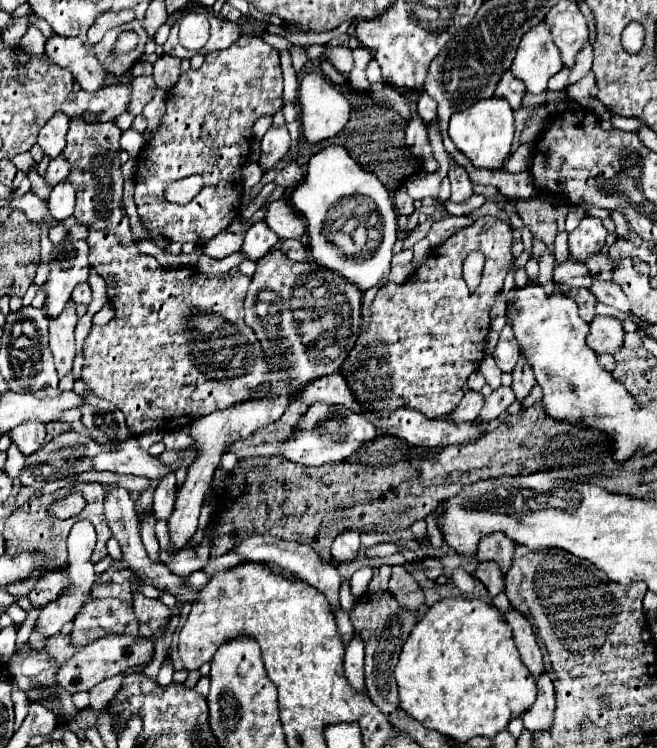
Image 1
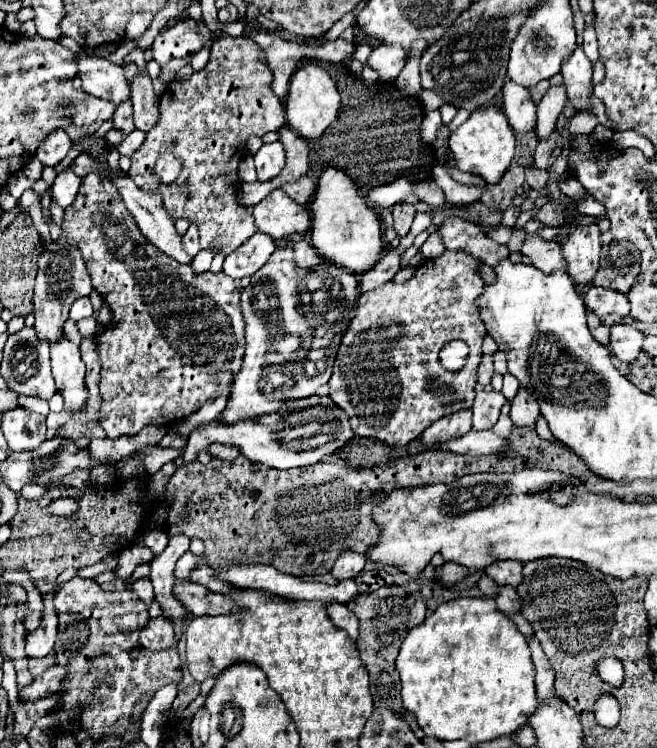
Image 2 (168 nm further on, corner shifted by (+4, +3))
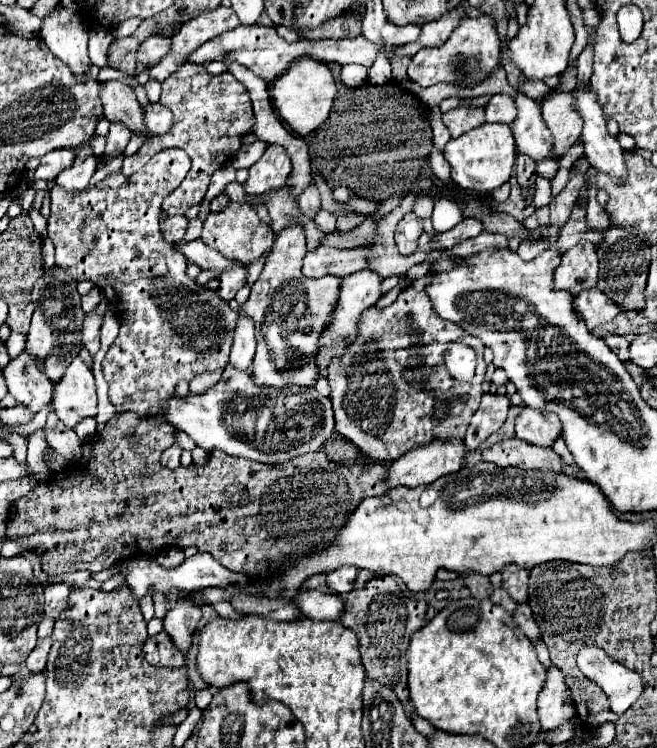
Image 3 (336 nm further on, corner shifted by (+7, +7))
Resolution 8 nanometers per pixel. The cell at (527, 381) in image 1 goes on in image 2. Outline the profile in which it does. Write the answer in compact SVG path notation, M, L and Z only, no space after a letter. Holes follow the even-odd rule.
M519 389L515 399L511 401L511 419L521 429L535 429L537 419L541 417L541 411L537 407L537 401L533 395L525 389Z

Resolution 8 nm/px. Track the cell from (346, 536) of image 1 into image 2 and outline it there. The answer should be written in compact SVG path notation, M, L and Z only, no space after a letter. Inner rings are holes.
M345 551L345 553L341 553L339 559L335 561L335 567L333 567L331 575L333 575L335 581L355 579L355 577L361 573L365 561L367 561L365 555L361 555L361 553L353 553L353 551Z

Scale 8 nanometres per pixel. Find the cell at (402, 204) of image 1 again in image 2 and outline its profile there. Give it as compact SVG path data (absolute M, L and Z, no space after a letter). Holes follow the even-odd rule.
M395 205L393 207L393 229L399 237L405 237L409 233L413 217L415 217L413 205Z

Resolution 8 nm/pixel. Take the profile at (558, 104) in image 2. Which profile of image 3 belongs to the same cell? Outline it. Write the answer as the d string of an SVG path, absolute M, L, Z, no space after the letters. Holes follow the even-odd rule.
M526 81L526 83L520 87L520 91L522 91L524 95L532 97L532 99L538 101L538 103L546 101L546 99L550 97L550 93L552 93L552 89L546 87L544 81Z

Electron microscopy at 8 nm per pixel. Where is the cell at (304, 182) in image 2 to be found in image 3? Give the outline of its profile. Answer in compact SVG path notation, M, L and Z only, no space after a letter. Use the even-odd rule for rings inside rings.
M314 185L306 187L302 191L302 195L298 197L298 205L300 205L300 209L302 209L304 215L312 217L320 209L320 193L318 193L318 189Z

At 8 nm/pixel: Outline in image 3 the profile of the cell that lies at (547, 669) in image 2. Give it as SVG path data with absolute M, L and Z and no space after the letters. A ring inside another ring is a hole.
M558 667L546 669L546 683L538 693L538 717L544 731L568 723L576 715L572 695L564 683L564 675Z

